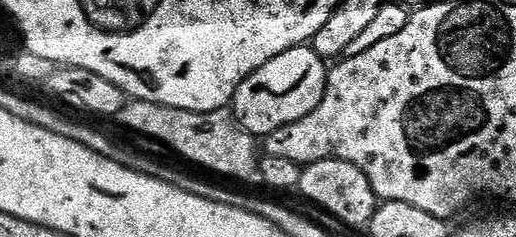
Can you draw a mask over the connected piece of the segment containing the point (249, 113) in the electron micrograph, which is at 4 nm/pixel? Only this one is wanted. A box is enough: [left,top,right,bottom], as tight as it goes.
[232,45,327,136]

